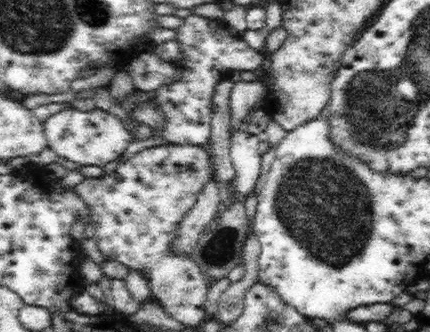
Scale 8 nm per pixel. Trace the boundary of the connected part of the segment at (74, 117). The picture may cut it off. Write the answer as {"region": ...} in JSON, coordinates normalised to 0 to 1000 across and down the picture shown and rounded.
{"region":[[[172,325],[142,331],[107,355],[102,395],[109,437],[130,458],[135,476],[144,473],[158,485],[181,491],[184,500],[244,500],[249,491],[277,476],[309,425],[307,401],[293,389],[284,358],[233,325],[221,325],[214,334],[188,334]]]}

